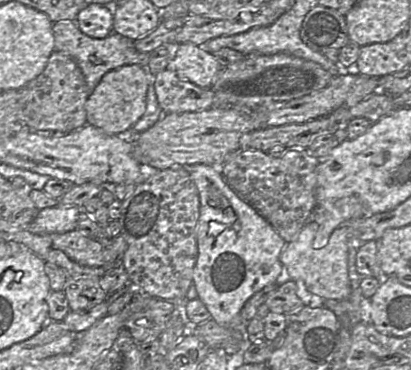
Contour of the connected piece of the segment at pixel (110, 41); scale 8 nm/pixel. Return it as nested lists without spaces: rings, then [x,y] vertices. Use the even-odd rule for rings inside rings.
[[[59,21],[53,23],[54,50],[71,56],[81,69],[88,88],[93,91],[102,78],[110,71],[126,65],[139,65],[146,68],[149,62],[149,53],[139,52],[134,41],[112,32],[107,37],[92,38],[84,34],[75,21]]]

